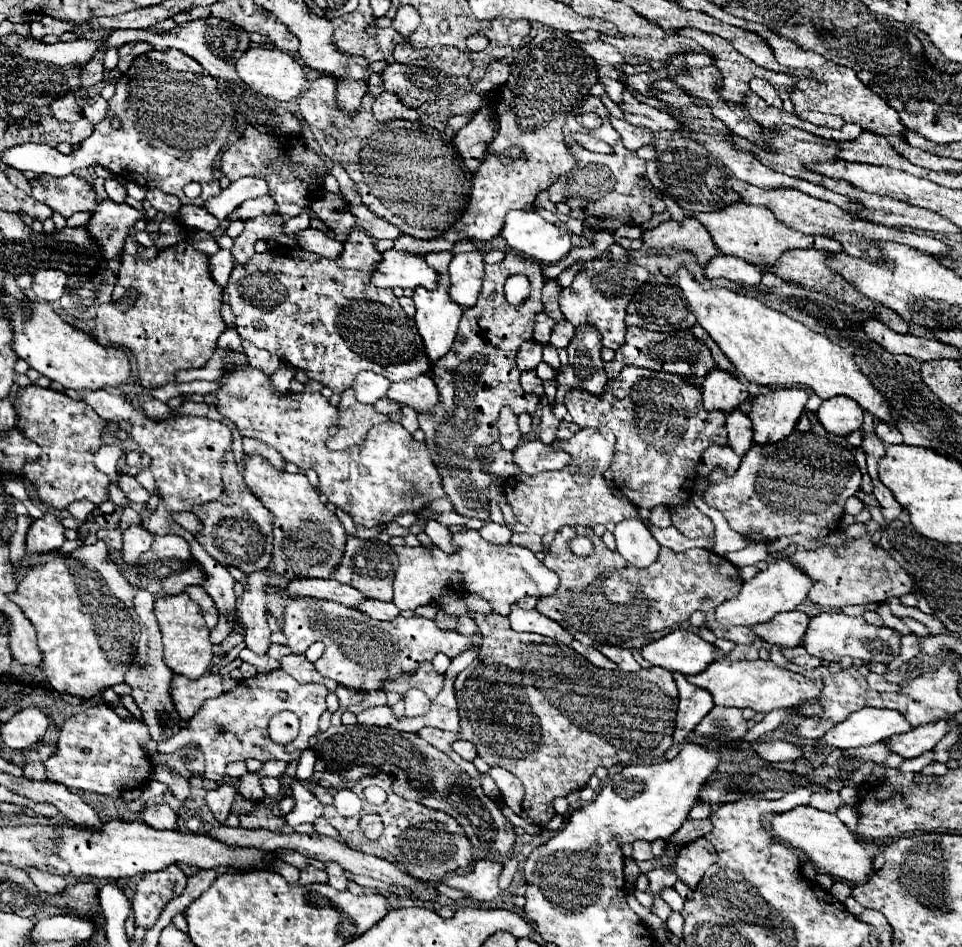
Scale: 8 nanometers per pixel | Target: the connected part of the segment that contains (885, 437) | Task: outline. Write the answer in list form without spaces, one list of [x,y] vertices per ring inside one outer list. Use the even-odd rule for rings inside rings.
[[[876,424],[874,426],[874,432],[876,432],[876,436],[886,444],[886,446],[890,446],[890,444],[902,444],[902,434],[900,434],[900,430],[896,430],[896,428],[888,428],[886,424]]]

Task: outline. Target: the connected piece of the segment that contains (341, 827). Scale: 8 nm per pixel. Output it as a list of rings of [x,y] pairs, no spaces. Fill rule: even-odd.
[[[376,774],[376,776],[366,776],[360,778],[358,782],[354,782],[352,792],[356,792],[362,798],[362,812],[358,816],[364,814],[380,814],[384,820],[384,832],[378,840],[368,840],[362,830],[358,828],[358,816],[352,818],[344,818],[340,816],[332,804],[324,806],[324,818],[328,820],[330,826],[334,826],[338,830],[338,834],[344,838],[346,846],[354,848],[354,850],[362,850],[364,854],[374,854],[380,856],[392,864],[396,864],[400,870],[408,872],[410,876],[418,878],[418,880],[426,880],[426,882],[436,882],[440,880],[444,874],[448,872],[456,872],[458,868],[468,866],[474,858],[472,858],[472,846],[466,838],[466,834],[462,832],[462,826],[448,814],[444,812],[436,812],[432,808],[426,808],[418,802],[412,800],[404,800],[400,796],[396,796],[392,790],[392,776],[390,774]],[[366,786],[380,786],[386,790],[388,798],[382,806],[374,806],[370,802],[364,800],[364,788]]]

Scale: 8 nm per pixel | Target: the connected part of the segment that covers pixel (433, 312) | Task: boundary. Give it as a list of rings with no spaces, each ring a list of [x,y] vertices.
[[[432,252],[432,254],[426,254],[426,262],[440,274],[440,282],[438,282],[438,288],[428,292],[426,288],[416,288],[414,290],[414,306],[416,306],[416,328],[424,340],[424,348],[426,348],[426,354],[430,356],[430,364],[434,364],[436,360],[440,360],[446,352],[450,352],[450,346],[456,338],[456,328],[458,328],[458,322],[460,322],[460,316],[462,316],[462,310],[458,304],[454,304],[448,296],[448,264],[452,260],[452,254],[450,252]]]

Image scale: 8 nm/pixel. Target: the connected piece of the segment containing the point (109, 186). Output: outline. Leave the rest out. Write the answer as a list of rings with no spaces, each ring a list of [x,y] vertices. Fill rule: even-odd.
[[[106,180],[106,184],[104,184],[104,188],[106,188],[106,194],[108,194],[108,198],[110,200],[114,200],[114,202],[126,202],[126,188],[118,182],[118,180]]]

